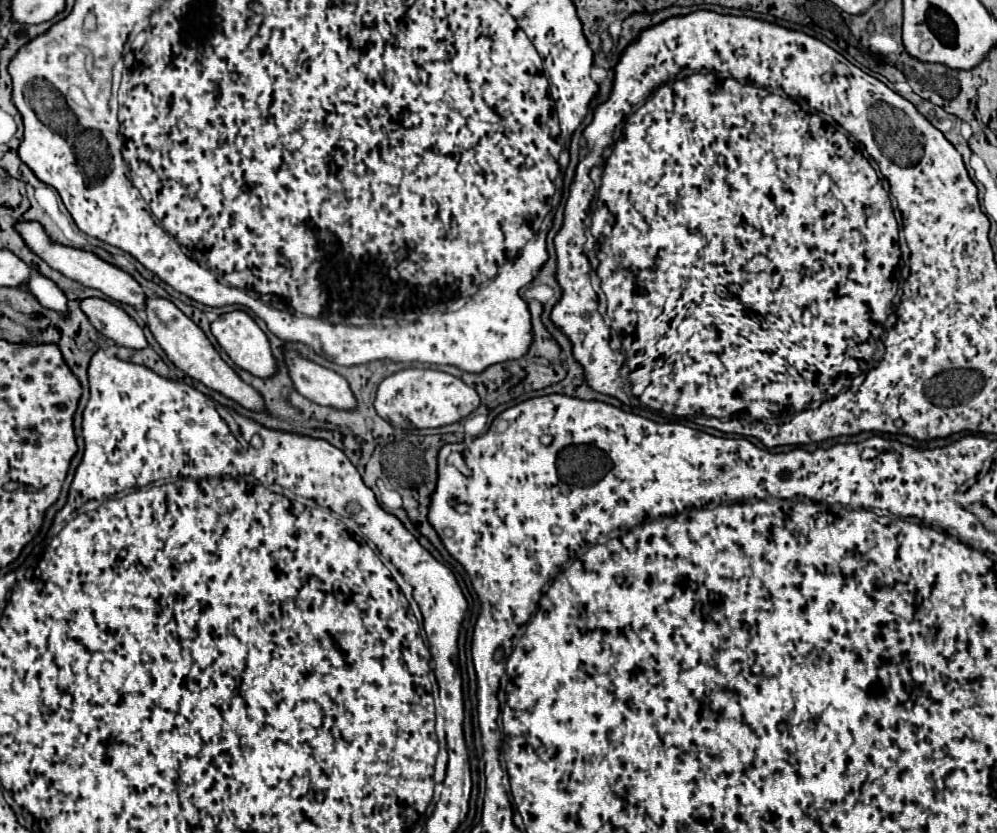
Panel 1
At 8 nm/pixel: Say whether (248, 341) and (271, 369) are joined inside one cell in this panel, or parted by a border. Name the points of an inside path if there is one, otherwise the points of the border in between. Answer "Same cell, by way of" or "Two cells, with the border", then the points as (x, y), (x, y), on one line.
Same cell, by way of (256, 357)

